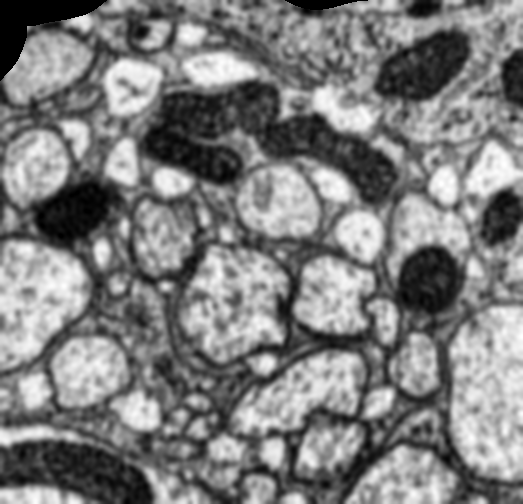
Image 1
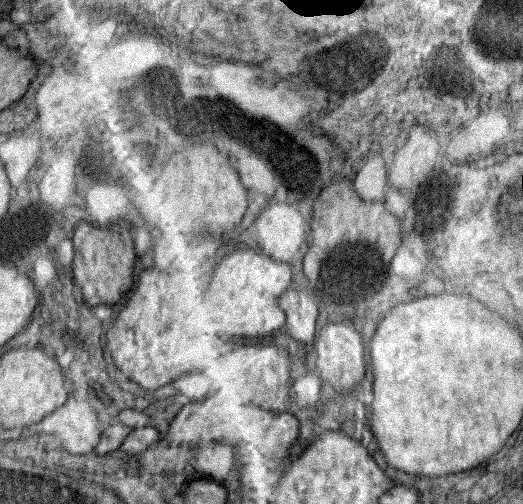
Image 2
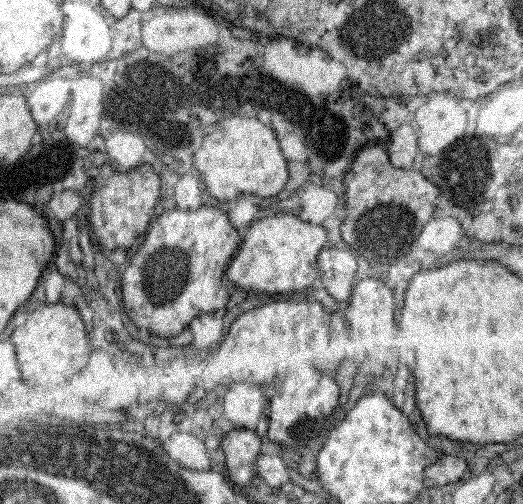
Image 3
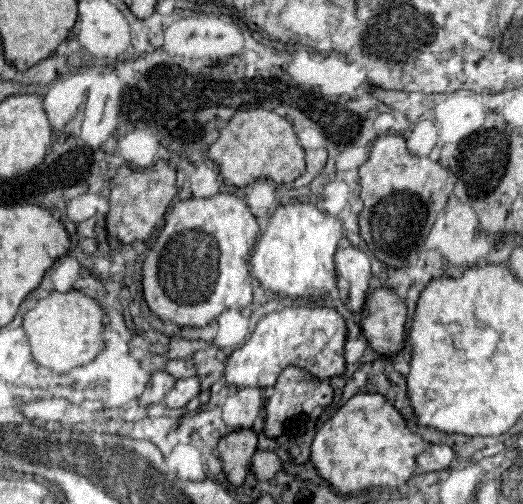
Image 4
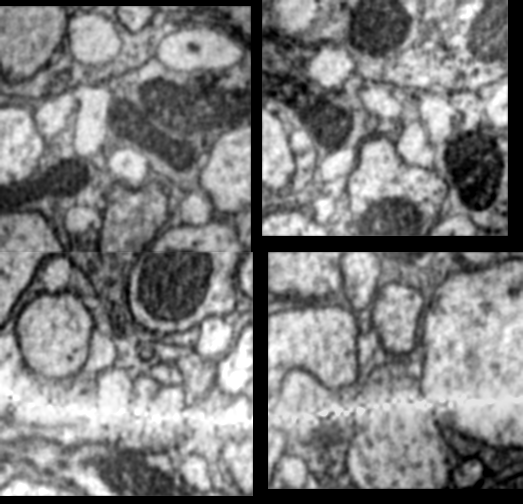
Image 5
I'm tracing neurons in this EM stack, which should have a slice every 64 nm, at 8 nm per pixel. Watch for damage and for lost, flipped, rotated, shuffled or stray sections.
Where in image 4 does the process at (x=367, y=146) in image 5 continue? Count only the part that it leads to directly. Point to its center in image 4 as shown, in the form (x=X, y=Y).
(x=402, y=197)

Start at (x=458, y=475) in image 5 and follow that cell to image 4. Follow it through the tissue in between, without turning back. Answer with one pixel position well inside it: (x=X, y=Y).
(x=437, y=458)

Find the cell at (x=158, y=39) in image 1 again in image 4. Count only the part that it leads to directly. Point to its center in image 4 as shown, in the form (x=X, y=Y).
(x=141, y=0)

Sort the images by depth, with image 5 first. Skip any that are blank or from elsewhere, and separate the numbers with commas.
5, 4, 3, 2, 1

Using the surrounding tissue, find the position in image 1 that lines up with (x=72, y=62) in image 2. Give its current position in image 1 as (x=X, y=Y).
(x=138, y=42)

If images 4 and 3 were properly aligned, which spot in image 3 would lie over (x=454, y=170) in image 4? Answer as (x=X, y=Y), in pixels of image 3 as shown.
(x=440, y=178)

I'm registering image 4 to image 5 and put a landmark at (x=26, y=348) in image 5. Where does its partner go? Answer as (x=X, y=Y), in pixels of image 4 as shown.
(x=35, y=342)

